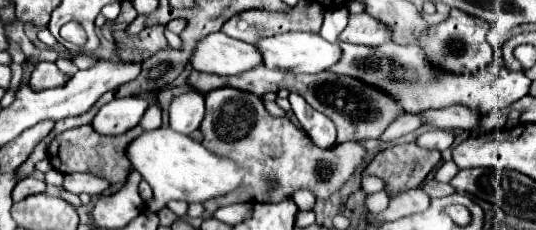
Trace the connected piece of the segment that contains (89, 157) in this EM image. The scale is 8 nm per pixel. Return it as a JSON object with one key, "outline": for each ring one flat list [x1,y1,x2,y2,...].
{"outline":[[83,126,83,128,73,128,73,130,67,130,67,132,61,132,51,146,55,146,55,152,49,152,49,162,55,170,59,170,61,174,71,174,71,172,89,172,93,176,99,176,99,178,105,178,107,182,111,184,123,184,129,170,131,170,131,164,125,156,125,148,127,148,127,142,131,142,133,138,137,138,143,130,139,126,135,126,135,130,129,130,127,134,121,134,121,136,99,136,91,130,91,126]]}

